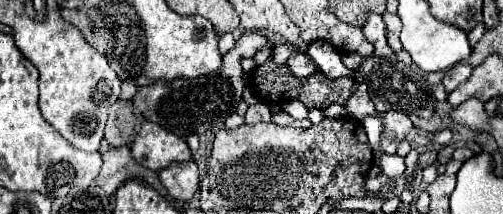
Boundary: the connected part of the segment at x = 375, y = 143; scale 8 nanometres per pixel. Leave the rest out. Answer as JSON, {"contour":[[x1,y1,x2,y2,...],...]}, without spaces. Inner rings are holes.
{"contour":[[379,114,365,116,361,120,361,124,367,130,367,136,369,136,369,142,373,146,373,152,379,152,379,142,381,142,381,132,383,132,383,120,381,120,381,116]]}

